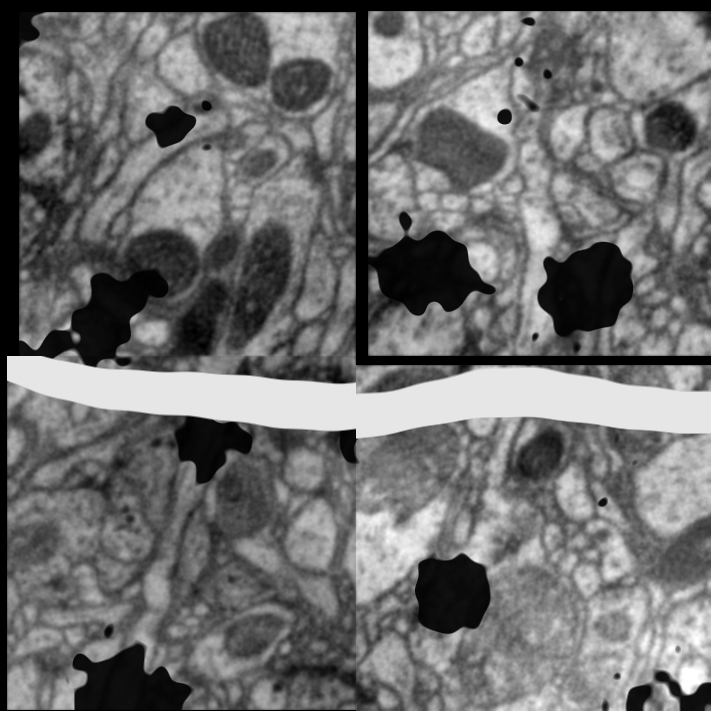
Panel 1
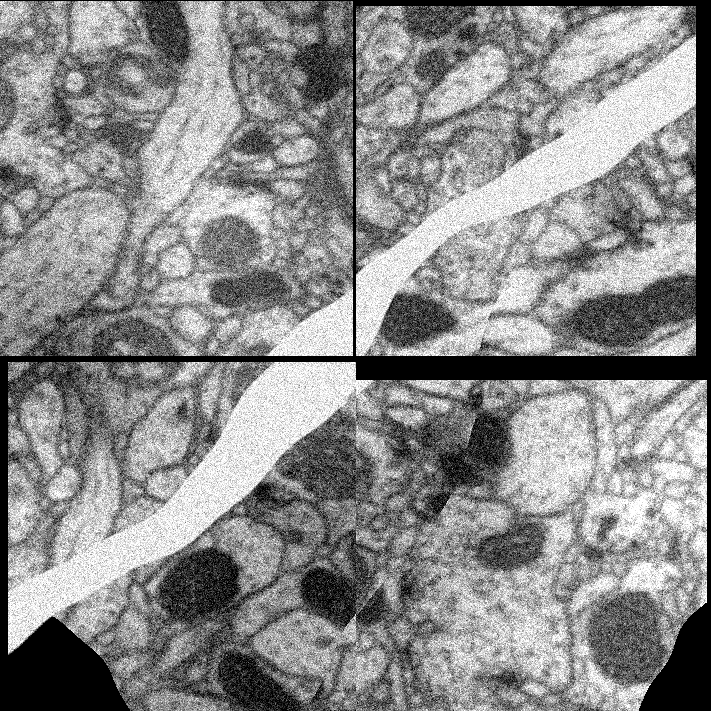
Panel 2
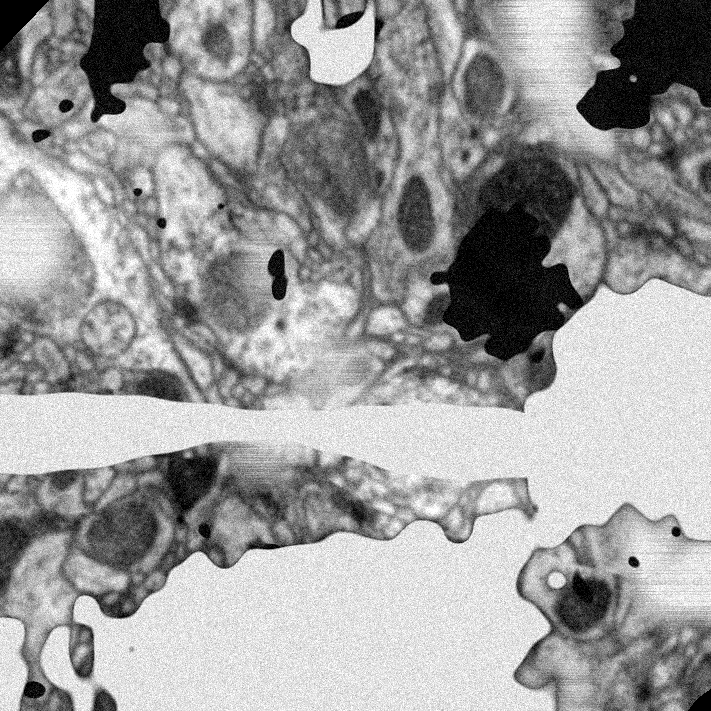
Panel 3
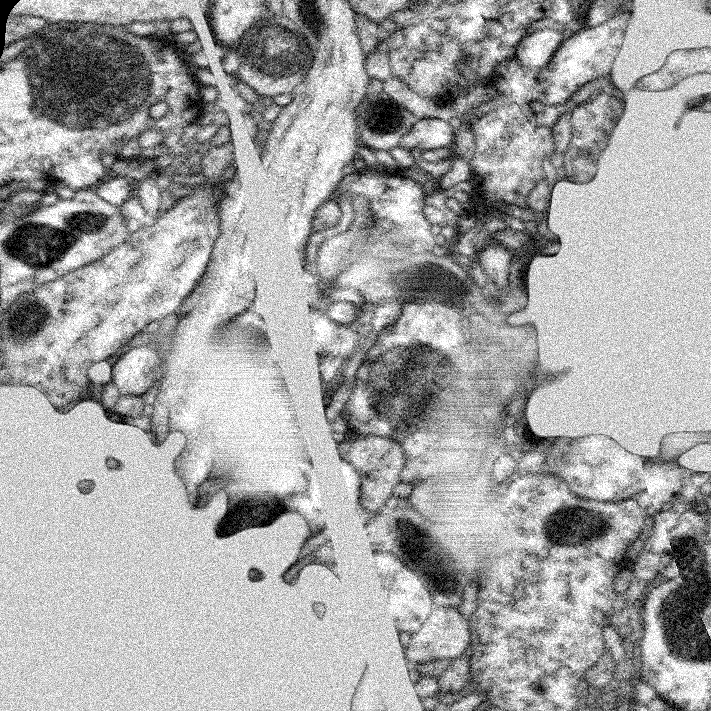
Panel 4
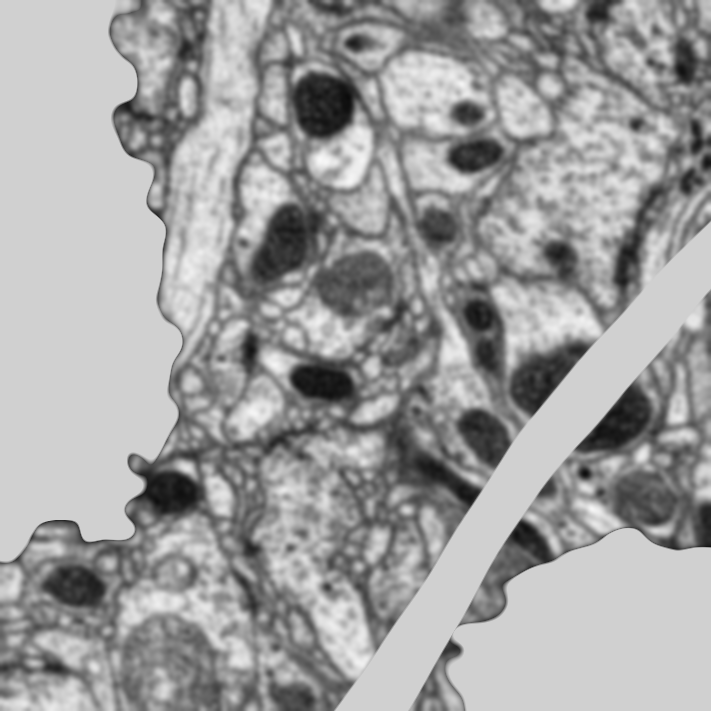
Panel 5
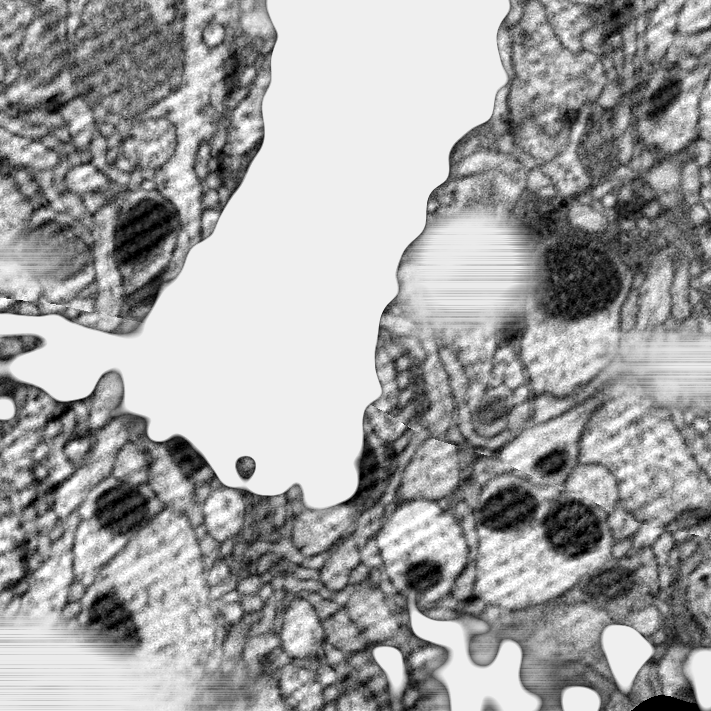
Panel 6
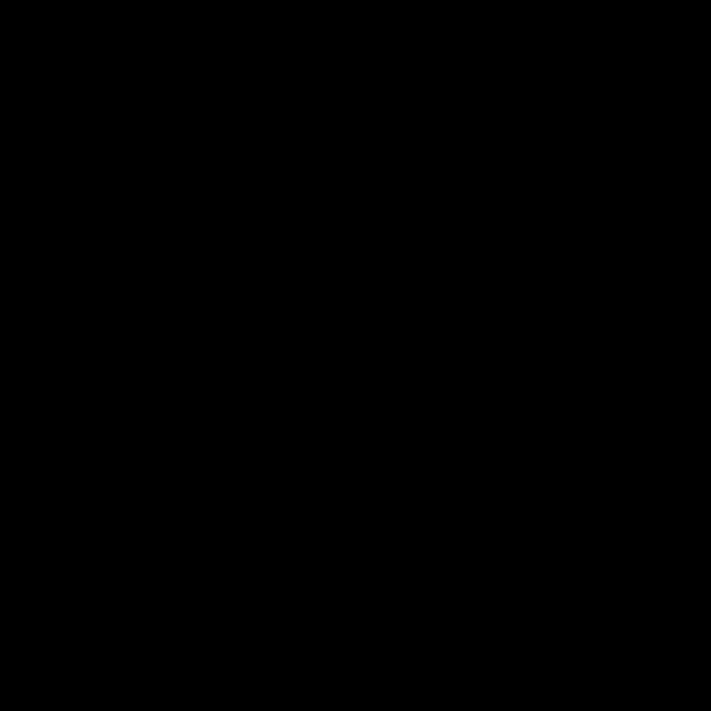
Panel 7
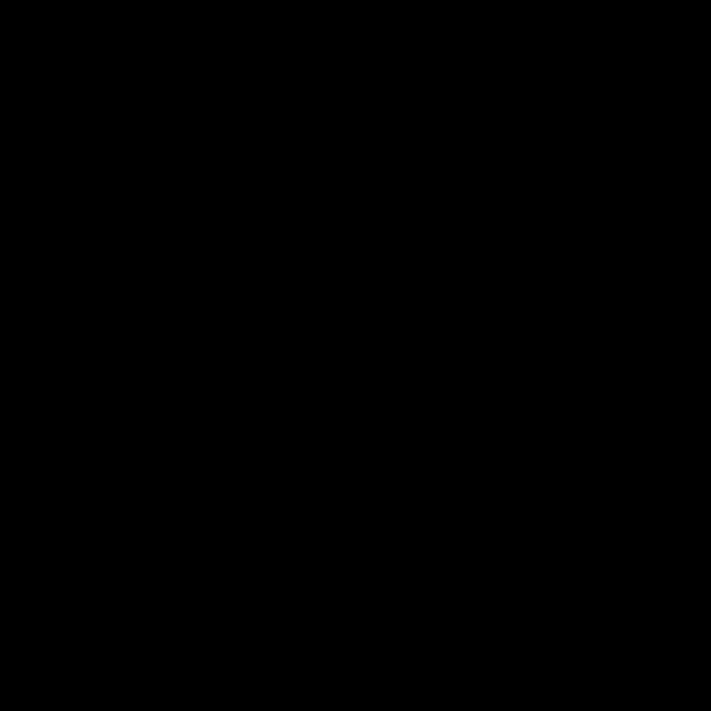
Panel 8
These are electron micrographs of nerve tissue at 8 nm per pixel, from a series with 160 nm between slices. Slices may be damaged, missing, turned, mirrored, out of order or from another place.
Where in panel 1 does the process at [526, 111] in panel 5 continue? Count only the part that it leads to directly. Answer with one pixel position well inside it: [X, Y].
[179, 63]

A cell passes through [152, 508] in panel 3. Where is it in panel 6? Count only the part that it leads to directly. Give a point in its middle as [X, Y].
[53, 244]

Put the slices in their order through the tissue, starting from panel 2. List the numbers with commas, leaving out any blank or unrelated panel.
2, 4, 5, 3, 6, 1

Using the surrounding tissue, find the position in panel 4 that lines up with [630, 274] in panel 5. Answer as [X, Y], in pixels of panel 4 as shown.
[629, 553]

